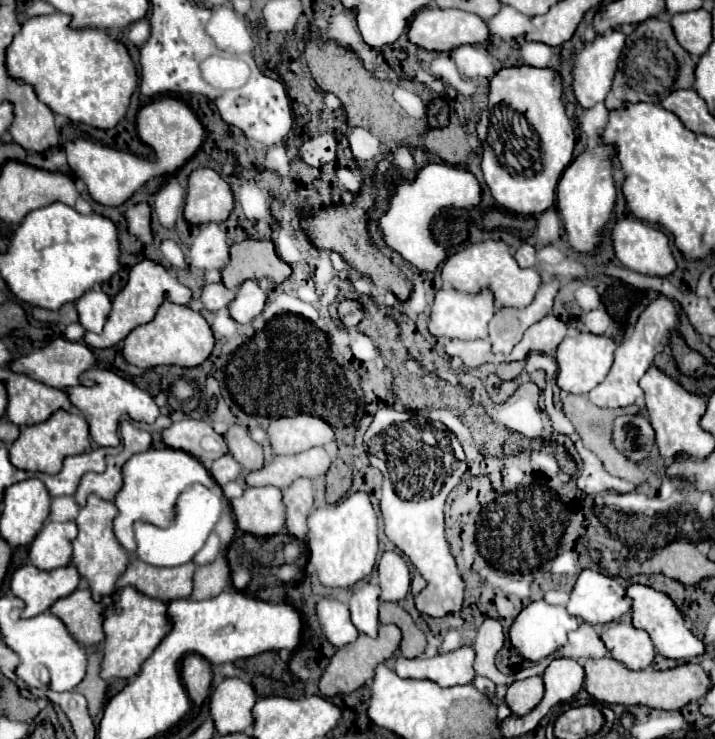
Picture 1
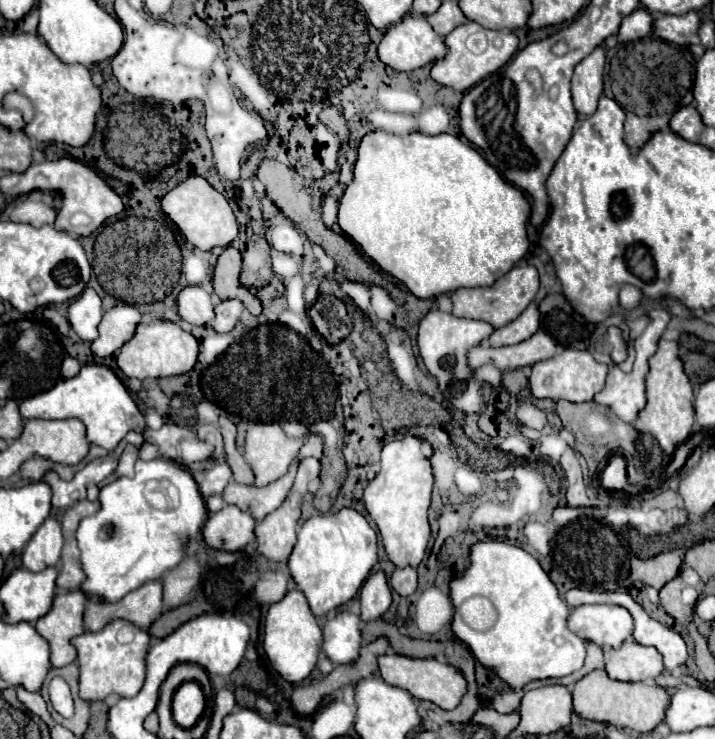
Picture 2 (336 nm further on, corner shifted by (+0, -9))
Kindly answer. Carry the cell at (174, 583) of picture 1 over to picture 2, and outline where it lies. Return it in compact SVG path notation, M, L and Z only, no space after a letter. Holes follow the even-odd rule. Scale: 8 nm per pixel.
M148 581L136 591L130 591L120 603L98 603L90 599L84 609L84 625L90 631L100 631L112 619L126 619L136 627L148 629L162 613L162 585ZM102 621L102 627L100 627Z

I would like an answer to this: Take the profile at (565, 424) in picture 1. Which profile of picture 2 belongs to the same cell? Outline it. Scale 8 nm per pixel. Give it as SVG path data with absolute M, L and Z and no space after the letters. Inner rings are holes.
M520 407L518 409L518 419L520 419L520 423L524 423L524 425L528 425L532 429L538 429L538 431L548 423L546 413L536 409L536 407Z

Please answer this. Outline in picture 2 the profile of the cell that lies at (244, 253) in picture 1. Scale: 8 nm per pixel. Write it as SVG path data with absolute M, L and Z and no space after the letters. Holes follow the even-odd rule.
M226 247L214 267L214 291L222 301L224 299L240 299L252 315L260 315L260 311L262 311L260 299L250 295L250 291L246 287L242 287L238 281L240 269L242 269L240 251L234 247Z

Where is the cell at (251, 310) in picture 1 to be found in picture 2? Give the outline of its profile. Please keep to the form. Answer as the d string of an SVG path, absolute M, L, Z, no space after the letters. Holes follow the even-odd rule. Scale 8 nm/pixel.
M238 299L220 301L220 303L214 307L216 317L214 317L212 327L214 327L218 333L228 333L228 331L238 323L238 317L240 317L242 309L244 309L244 305L242 305Z

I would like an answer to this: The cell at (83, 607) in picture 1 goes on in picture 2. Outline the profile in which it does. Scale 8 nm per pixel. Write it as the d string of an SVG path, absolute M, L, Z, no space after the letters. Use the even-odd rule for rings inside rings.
M68 591L54 597L50 611L36 621L36 631L48 641L50 645L50 663L52 667L64 667L76 659L76 649L72 647L72 639L84 631L82 615L84 615L86 595L82 591Z

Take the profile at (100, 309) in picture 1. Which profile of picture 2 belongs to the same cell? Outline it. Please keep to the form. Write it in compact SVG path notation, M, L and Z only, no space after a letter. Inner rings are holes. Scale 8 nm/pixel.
M86 287L68 307L68 321L76 335L84 341L98 337L98 323L102 319L102 301L92 287Z

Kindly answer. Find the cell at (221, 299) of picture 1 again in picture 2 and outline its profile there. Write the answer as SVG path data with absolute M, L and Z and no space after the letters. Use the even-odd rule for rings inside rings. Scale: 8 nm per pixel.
M188 285L178 293L178 315L190 325L208 325L214 319L210 293L202 287Z

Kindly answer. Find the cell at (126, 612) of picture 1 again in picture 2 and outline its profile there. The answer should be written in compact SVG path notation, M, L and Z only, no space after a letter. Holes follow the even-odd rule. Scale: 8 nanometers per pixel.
M116 619L108 623L102 631L98 633L82 633L76 639L72 639L72 645L78 651L78 667L80 667L80 697L84 701L100 701L106 699L108 695L116 693L120 697L134 697L140 687L144 685L144 671L146 671L146 653L150 647L150 635L148 631ZM126 627L130 629L130 639L122 643L118 639L120 629Z

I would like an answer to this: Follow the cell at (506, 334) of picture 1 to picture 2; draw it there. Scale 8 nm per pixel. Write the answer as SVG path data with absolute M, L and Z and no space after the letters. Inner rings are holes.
M530 303L518 319L514 319L512 323L494 329L494 333L490 335L488 343L492 347L504 347L504 345L516 345L528 337L532 337L538 329L540 329L540 313L538 313L538 305Z

